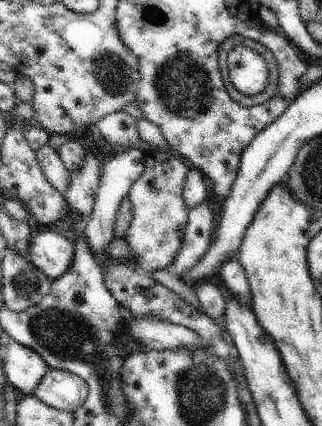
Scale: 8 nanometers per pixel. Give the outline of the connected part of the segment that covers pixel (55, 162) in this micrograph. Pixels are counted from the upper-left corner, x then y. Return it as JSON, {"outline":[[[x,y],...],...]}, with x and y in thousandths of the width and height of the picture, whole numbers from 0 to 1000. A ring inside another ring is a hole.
{"outline":[[[143,336],[124,350],[115,350],[115,380],[134,397],[140,418],[149,430],[171,439],[196,460],[214,446],[214,430],[220,425],[220,406],[202,394],[189,380],[180,357],[165,345]]]}

